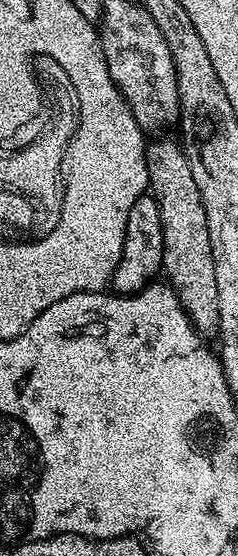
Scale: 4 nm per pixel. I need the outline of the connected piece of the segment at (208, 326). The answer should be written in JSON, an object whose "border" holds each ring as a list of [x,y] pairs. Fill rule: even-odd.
{"border":[[[158,137],[146,146],[146,168],[149,175],[149,190],[160,205],[161,225],[164,232],[163,274],[177,293],[186,314],[202,333],[217,328],[218,290],[216,272],[212,259],[212,247],[208,236],[207,214],[192,175],[189,156],[170,139]]]}

